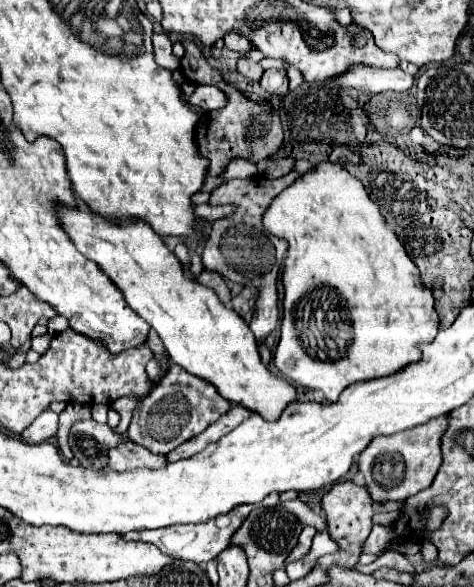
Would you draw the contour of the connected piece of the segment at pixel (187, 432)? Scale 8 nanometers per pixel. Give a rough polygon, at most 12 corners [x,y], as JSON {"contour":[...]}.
{"contour":[[170,365],[134,409],[128,439],[166,455],[230,403]]}

